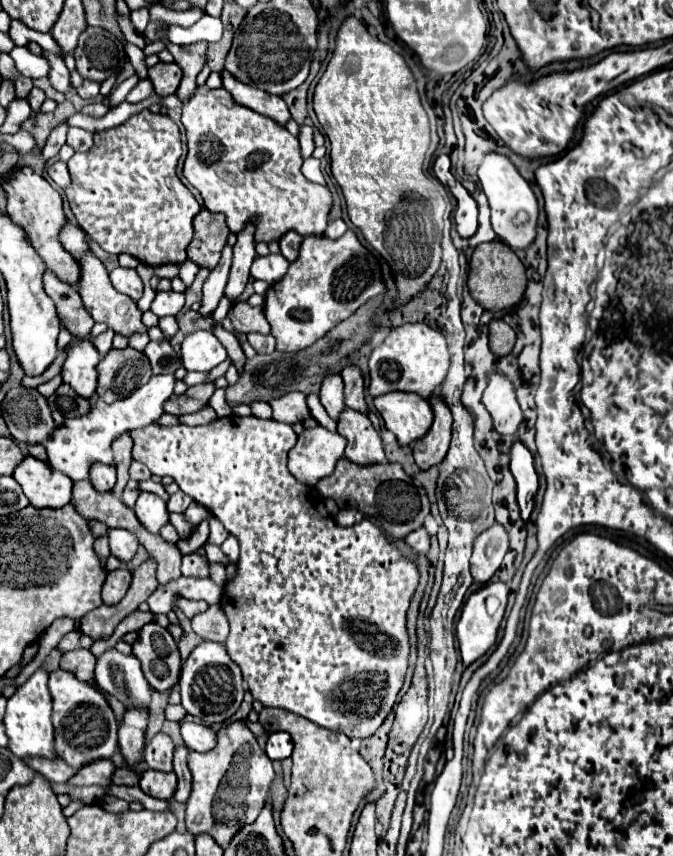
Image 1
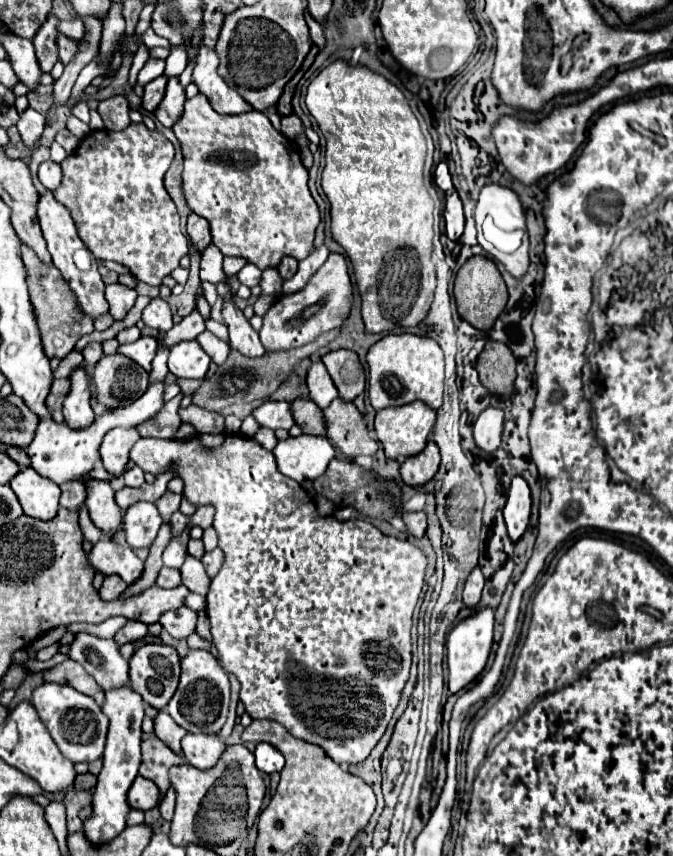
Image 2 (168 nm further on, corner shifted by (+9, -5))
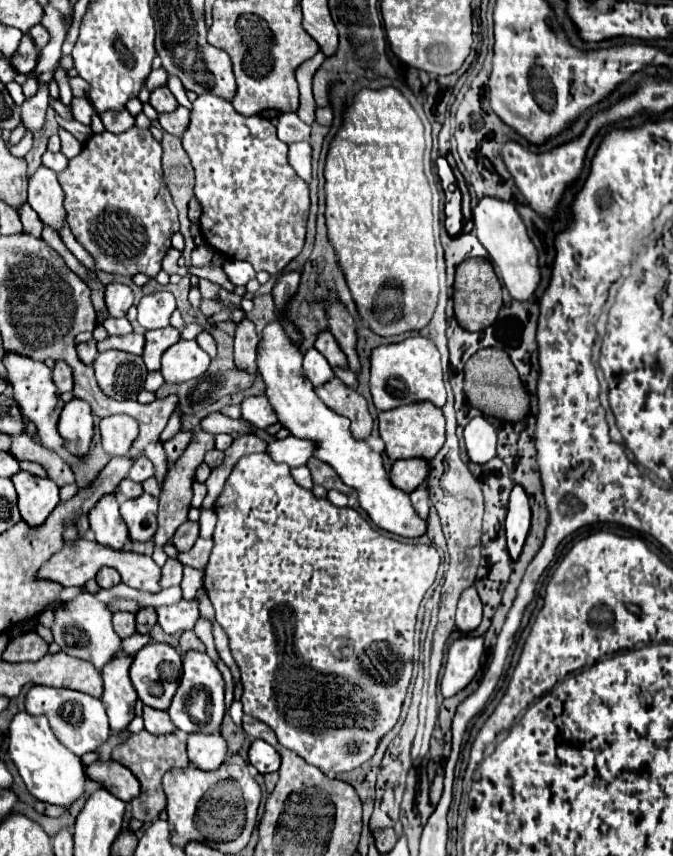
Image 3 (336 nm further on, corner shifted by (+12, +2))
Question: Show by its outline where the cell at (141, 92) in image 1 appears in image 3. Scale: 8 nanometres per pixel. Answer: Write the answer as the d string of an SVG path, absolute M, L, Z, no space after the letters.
M128 109L104 111L104 113L100 113L100 119L102 119L106 131L110 131L110 133L122 133L122 131L134 127L134 117L130 115Z

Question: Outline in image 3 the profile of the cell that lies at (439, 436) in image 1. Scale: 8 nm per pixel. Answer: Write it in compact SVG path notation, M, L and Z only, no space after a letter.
M414 457L414 459L398 459L392 465L390 471L390 481L394 487L402 491L414 491L422 483L426 483L430 473L430 465L426 459Z

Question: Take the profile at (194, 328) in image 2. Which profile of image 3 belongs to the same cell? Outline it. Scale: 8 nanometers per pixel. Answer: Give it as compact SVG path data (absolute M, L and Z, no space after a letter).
M166 327L166 329L156 329L156 331L146 331L146 347L144 347L144 363L148 371L160 369L160 357L162 353L180 341L180 329L176 327Z

